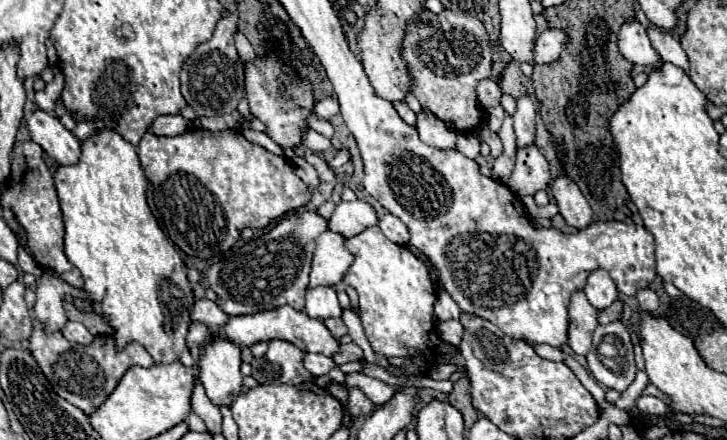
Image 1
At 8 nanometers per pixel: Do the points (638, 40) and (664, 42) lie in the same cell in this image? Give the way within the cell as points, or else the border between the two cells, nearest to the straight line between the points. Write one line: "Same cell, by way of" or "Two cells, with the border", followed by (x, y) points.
Two cells, with the border (646, 29), (653, 48), (661, 55), (664, 63)

